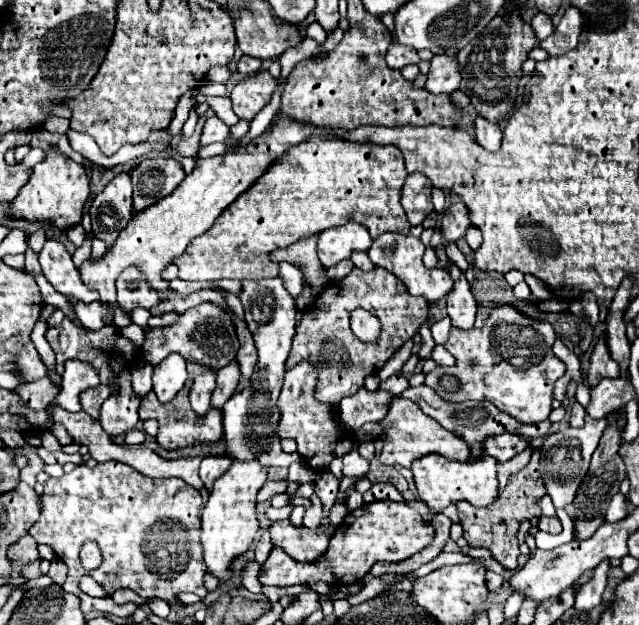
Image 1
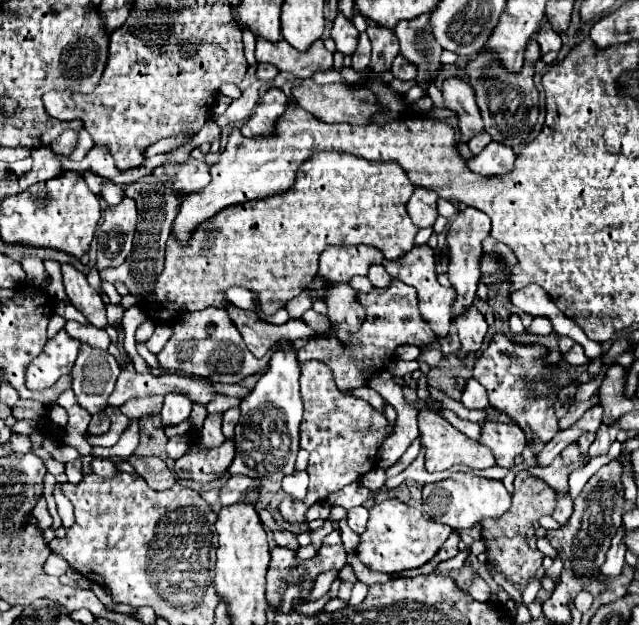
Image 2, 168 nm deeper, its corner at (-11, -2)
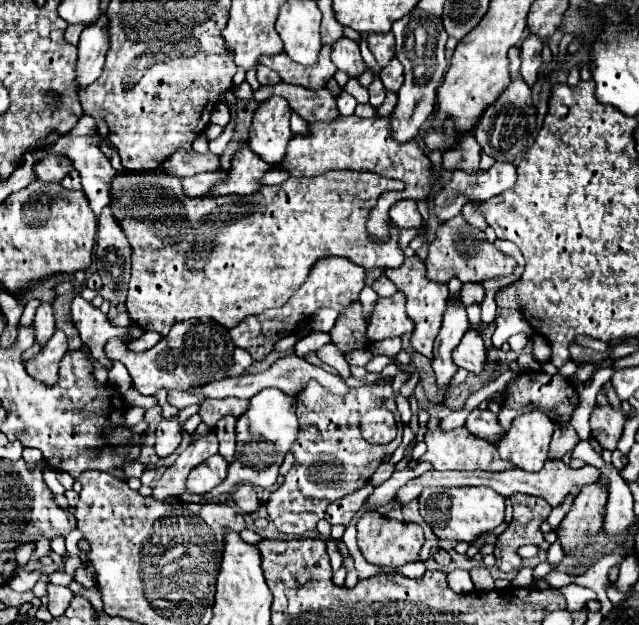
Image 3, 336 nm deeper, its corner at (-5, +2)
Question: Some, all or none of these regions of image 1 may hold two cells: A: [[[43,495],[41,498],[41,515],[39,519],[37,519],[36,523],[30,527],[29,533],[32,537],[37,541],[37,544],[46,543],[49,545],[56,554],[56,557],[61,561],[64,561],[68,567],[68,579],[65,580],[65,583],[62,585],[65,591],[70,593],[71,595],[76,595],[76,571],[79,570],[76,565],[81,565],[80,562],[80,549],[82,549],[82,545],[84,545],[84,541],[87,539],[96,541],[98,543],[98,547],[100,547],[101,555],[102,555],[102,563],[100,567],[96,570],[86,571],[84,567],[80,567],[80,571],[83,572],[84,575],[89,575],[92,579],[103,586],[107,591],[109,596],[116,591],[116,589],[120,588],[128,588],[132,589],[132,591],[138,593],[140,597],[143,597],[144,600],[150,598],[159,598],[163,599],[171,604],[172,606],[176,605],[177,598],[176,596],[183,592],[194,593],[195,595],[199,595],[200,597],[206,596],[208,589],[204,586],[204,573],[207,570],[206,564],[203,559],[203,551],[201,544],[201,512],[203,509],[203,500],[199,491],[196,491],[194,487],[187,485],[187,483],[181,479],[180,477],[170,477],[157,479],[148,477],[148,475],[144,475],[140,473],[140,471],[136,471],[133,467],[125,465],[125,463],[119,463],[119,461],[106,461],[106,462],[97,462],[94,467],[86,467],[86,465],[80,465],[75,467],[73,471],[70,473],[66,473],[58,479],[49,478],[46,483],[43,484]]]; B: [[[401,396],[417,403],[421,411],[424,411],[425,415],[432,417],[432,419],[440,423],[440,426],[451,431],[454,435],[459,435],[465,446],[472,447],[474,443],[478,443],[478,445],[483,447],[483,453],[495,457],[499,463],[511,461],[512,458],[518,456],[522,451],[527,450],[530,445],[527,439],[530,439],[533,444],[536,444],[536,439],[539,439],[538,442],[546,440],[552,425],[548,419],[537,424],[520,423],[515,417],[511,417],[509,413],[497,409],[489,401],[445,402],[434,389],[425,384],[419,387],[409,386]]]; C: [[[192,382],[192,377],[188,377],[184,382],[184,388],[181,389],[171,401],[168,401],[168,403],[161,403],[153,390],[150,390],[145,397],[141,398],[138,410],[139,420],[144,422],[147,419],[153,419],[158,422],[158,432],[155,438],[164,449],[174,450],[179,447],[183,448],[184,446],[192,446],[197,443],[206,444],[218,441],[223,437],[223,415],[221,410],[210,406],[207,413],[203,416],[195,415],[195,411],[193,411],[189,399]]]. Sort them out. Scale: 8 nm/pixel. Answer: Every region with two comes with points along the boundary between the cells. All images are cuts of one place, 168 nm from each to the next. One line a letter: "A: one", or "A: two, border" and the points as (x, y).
A: one
B: two, border (526, 440), (515, 433), (503, 431), (490, 436), (482, 446)
C: one

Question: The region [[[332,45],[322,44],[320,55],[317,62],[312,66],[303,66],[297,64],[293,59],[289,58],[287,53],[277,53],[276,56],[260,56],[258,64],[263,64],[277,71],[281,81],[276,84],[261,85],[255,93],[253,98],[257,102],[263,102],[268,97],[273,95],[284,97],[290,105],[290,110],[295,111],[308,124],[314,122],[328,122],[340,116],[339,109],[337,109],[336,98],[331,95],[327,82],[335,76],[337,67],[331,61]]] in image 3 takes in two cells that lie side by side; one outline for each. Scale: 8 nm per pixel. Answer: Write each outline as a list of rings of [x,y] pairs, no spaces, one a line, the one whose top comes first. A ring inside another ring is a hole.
[[[322,44],[317,62],[312,66],[297,64],[287,53],[276,56],[260,56],[258,64],[263,64],[277,71],[282,81],[294,85],[302,85],[308,89],[319,89],[335,76],[337,67],[331,61],[332,45]]]
[[[281,80],[276,84],[261,85],[253,93],[253,98],[257,102],[263,102],[273,95],[284,97],[290,105],[290,110],[298,113],[308,124],[328,122],[340,116],[336,98],[331,95],[327,86],[308,89]]]

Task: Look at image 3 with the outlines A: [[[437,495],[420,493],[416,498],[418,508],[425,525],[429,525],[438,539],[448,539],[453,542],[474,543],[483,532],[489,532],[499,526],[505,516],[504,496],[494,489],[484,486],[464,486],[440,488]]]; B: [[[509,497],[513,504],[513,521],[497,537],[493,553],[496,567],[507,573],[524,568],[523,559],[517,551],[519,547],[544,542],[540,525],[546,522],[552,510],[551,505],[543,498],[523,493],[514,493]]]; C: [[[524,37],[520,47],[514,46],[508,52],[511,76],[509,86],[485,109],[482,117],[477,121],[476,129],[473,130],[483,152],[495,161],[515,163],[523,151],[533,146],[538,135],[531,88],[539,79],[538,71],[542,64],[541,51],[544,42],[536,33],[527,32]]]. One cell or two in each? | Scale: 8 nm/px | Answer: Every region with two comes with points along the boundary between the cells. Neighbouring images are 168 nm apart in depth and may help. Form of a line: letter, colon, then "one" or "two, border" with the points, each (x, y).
A: one
B: one
C: two, border (520, 47), (520, 76), (531, 86)

